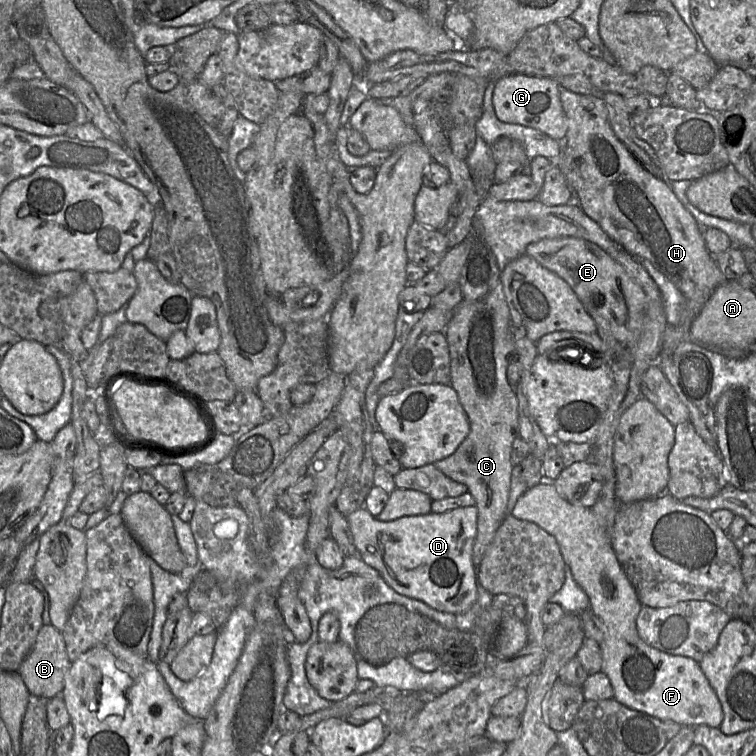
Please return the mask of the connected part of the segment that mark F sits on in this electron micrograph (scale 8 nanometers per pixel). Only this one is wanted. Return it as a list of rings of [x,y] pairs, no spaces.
[[[546,481],[528,488],[517,500],[512,515],[535,523],[554,536],[565,564],[587,594],[590,607],[604,627],[604,639],[599,644],[602,672],[610,680],[613,698],[628,708],[662,721],[719,728],[723,721],[722,706],[699,662],[662,652],[640,638],[636,619],[643,605],[617,559],[611,539],[592,509],[568,502],[559,495],[553,482]]]

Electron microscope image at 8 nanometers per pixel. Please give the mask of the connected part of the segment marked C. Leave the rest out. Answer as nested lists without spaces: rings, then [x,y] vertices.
[[[501,280],[483,298],[478,300],[462,300],[454,310],[444,334],[446,336],[451,368],[450,385],[458,394],[470,422],[470,432],[458,449],[449,457],[434,463],[438,470],[454,481],[467,487],[468,492],[475,499],[478,510],[477,532],[472,551],[472,561],[475,568],[481,563],[486,549],[492,542],[496,531],[506,516],[506,506],[510,491],[510,480],[514,465],[511,452],[514,440],[519,436],[518,399],[515,387],[507,379],[509,363],[517,359],[515,336],[512,331],[512,321],[506,302]]]

